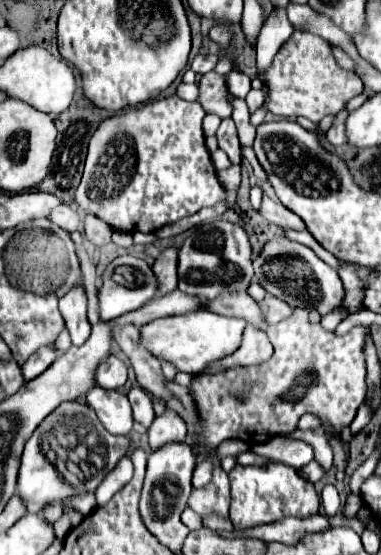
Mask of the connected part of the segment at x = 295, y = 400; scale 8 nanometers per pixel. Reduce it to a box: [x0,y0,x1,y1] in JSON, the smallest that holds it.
[191,307,365,447]

